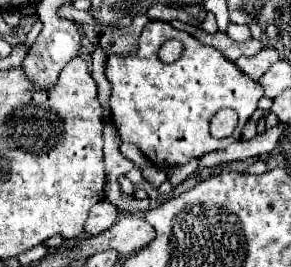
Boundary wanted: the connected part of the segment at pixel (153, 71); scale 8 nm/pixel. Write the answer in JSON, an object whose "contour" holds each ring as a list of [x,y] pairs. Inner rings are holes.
{"contour":[[[150,20],[144,26],[138,44],[140,48],[136,54],[126,58],[112,54],[106,62],[106,78],[112,86],[112,94],[108,98],[112,124],[118,128],[124,142],[136,144],[156,166],[182,166],[192,158],[200,158],[214,150],[224,150],[242,138],[246,120],[254,114],[258,100],[264,96],[258,82],[242,74],[236,64],[226,60],[216,48],[206,46],[188,32],[176,30],[160,20]],[[170,38],[184,44],[184,54],[180,60],[164,64],[158,60],[158,48]],[[222,108],[236,110],[240,120],[230,138],[216,140],[210,136],[208,124]]]}

